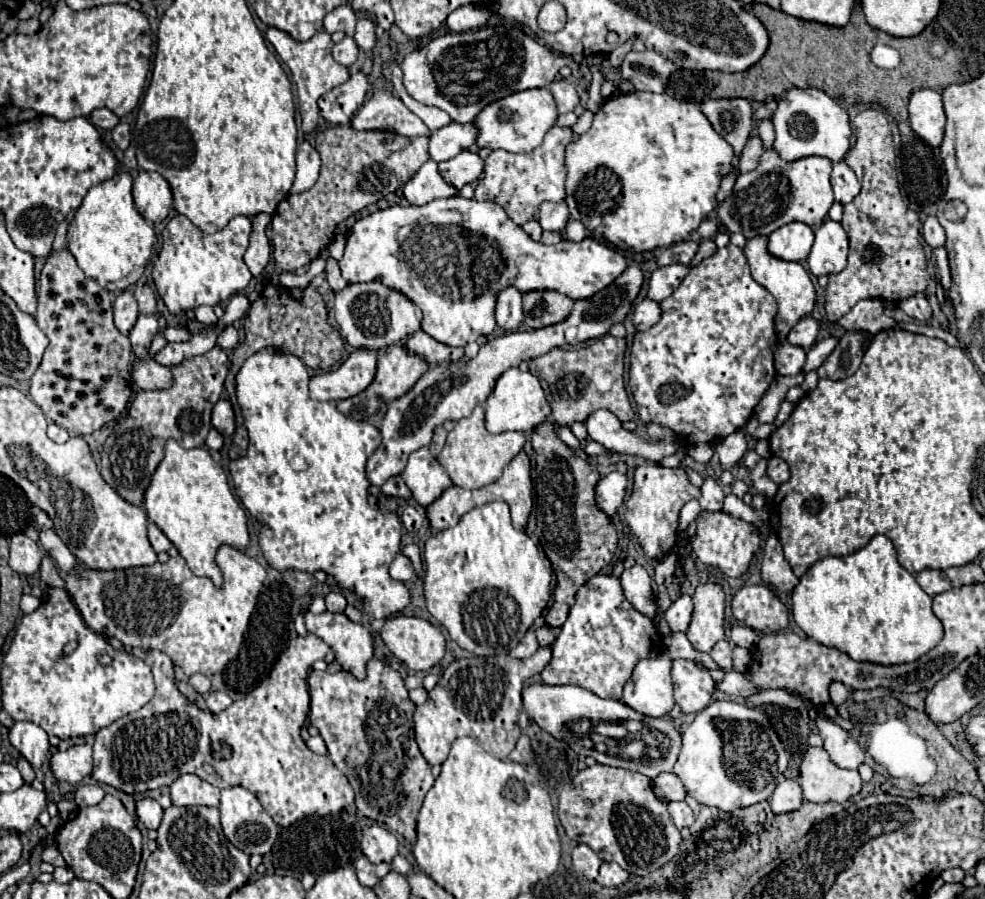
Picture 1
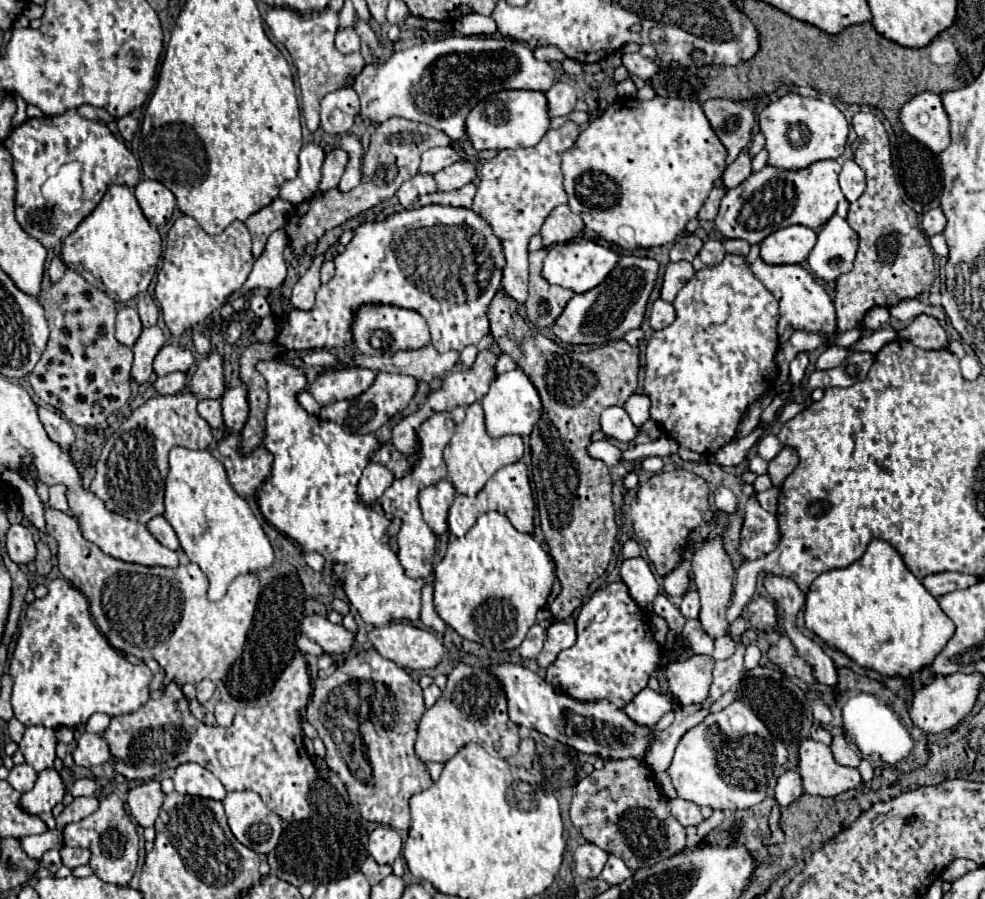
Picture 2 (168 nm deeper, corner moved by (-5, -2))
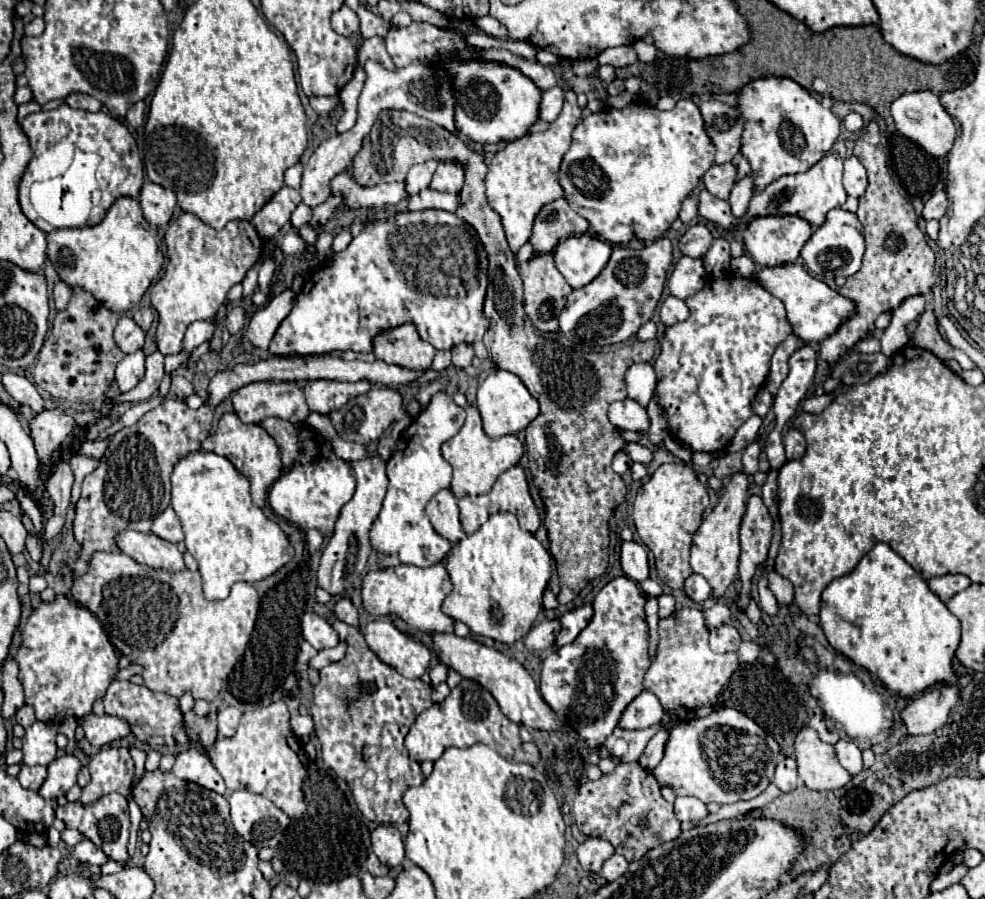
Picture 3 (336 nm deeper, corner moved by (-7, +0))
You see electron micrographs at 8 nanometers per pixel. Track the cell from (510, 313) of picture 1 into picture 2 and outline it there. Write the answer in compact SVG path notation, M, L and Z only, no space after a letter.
M564 122L558 130L548 130L544 138L532 148L500 150L500 154L480 166L478 192L474 196L472 210L480 214L494 230L502 244L506 258L502 288L524 304L528 294L528 242L540 232L546 216L560 204L568 204L568 196L562 188L562 152L566 152L578 138L580 126Z

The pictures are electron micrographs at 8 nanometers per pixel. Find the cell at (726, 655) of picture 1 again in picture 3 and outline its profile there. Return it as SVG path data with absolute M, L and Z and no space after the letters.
M724 624L716 630L710 632L710 648L718 654L726 654L726 652L736 652L740 648L740 634L736 628Z

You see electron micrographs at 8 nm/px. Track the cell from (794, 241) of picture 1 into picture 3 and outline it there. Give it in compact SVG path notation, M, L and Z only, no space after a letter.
M768 216L768 218L756 218L746 226L744 246L746 246L746 252L750 252L750 256L756 264L760 264L760 266L780 266L780 264L794 262L800 256L806 240L810 240L810 236L812 236L810 224L802 218L798 218L798 216L782 216L782 218Z

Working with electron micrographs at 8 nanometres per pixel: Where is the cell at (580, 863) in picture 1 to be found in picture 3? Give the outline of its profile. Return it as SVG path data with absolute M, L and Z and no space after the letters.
M588 838L578 846L580 866L588 872L600 872L602 864L614 854L614 846L600 838Z

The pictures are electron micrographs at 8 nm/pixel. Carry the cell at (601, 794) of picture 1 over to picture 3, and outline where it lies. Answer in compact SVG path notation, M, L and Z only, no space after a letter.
M618 762L614 772L604 774L596 782L588 780L582 784L574 798L572 814L586 836L608 840L628 862L640 860L648 850L678 838L682 832L672 804L660 794L654 774L646 772L638 762Z

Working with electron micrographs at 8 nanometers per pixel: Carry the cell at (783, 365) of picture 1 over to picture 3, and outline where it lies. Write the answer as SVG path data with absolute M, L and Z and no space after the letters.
M810 346L798 348L790 356L790 374L774 396L776 424L784 426L798 410L800 400L806 396L816 372L816 352Z

